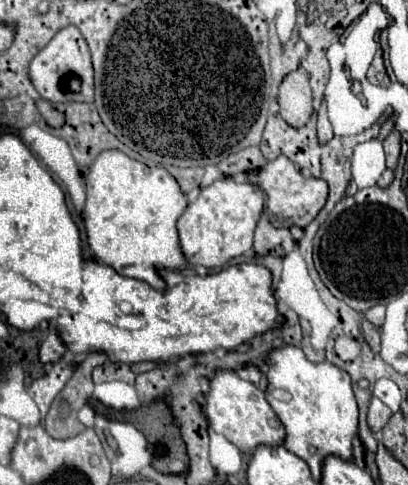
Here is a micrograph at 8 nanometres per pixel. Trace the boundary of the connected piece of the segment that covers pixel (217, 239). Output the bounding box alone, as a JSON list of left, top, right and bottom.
[177,172,265,268]

